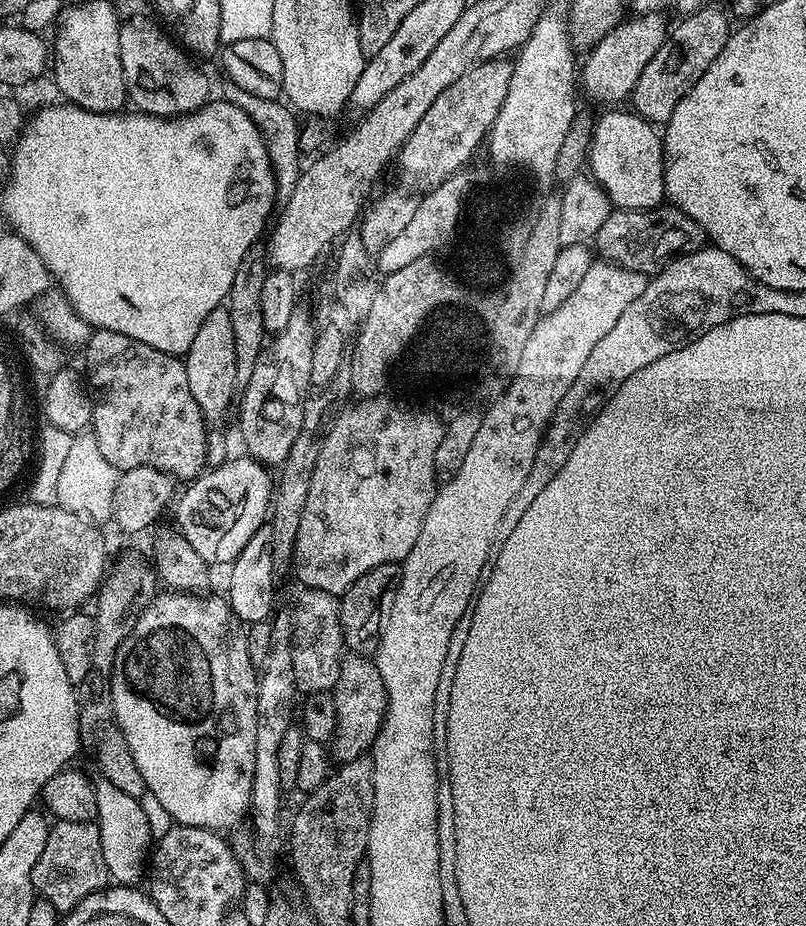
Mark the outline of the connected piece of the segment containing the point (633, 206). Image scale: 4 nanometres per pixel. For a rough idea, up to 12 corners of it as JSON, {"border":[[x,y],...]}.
{"border":[[635,111],[595,121],[587,167],[613,209],[665,203],[664,142]]}

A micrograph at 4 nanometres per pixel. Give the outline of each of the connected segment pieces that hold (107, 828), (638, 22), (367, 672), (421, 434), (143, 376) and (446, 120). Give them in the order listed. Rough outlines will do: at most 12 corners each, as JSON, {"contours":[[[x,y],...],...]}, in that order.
{"contours":[[[95,781],[109,877],[135,887],[154,842],[137,797]],[[636,14],[591,45],[578,84],[604,106],[627,101],[670,31]],[[345,655],[330,741],[337,761],[365,755],[388,709],[375,659]],[[333,420],[292,555],[337,598],[414,550],[435,420]],[[105,328],[90,432],[120,472],[191,482],[210,428],[183,359]],[[513,61],[446,86],[398,153],[400,180],[431,192],[485,143]]]}

